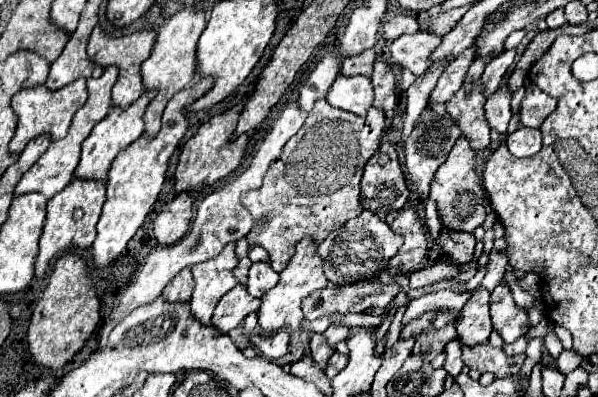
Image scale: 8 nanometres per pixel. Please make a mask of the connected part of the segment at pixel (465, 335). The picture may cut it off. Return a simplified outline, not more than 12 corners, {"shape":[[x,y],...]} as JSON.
{"shape":[[478,288],[456,320],[460,342],[478,346],[492,332],[488,290]]}

